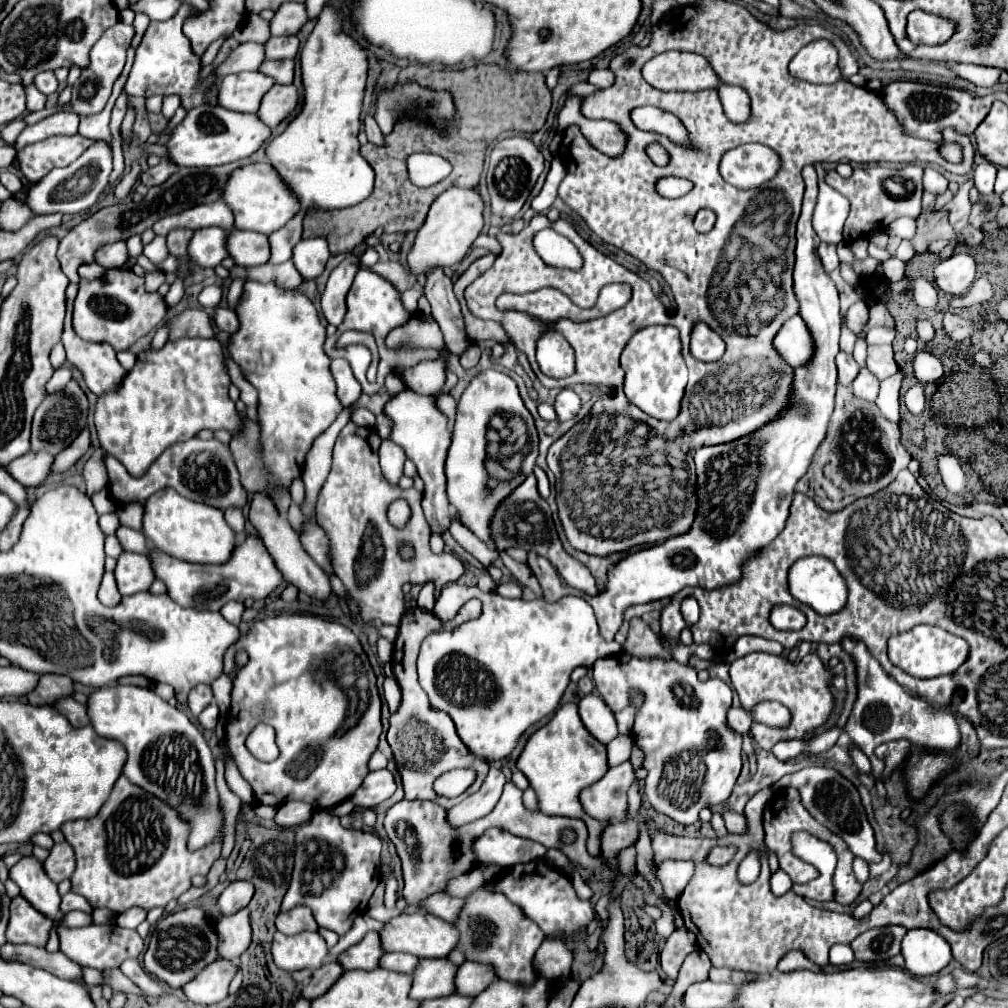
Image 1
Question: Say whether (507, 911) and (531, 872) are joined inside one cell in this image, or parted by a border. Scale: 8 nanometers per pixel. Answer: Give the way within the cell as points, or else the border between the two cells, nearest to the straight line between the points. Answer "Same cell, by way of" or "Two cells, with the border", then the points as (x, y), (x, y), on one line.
Two cells, with the border (490, 885), (496, 891), (504, 893), (510, 901), (519, 905), (519, 908), (523, 909), (529, 920), (535, 921), (535, 924), (538, 924), (542, 931)

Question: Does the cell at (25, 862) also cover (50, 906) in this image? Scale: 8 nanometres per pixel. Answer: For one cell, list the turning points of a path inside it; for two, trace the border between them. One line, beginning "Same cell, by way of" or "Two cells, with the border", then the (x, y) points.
Same cell, by way of (36, 885)

